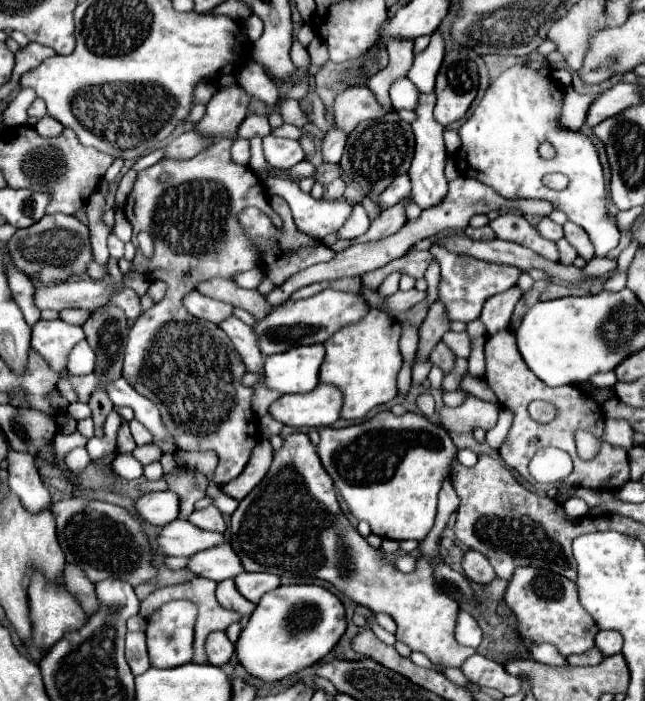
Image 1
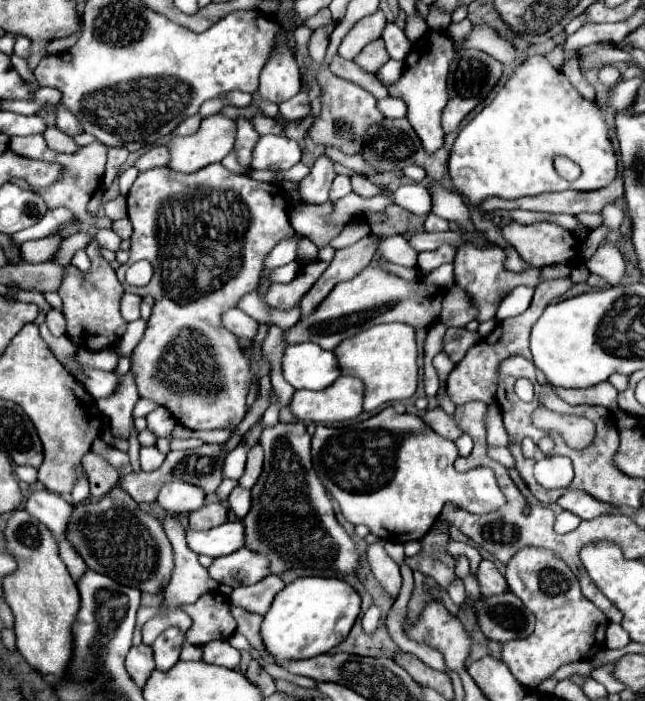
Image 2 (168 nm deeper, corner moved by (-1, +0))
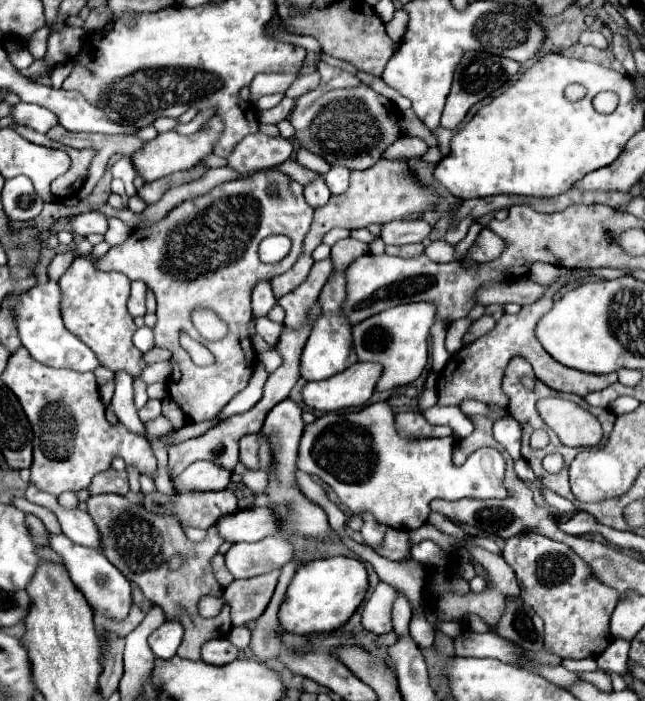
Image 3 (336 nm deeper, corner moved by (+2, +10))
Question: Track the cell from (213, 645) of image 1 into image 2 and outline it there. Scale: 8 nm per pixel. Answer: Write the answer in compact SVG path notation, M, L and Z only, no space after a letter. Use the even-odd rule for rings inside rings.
M214 640L206 646L202 646L204 650L204 662L208 664L216 664L216 666L224 666L224 668L236 668L240 662L240 652L234 650L226 640Z

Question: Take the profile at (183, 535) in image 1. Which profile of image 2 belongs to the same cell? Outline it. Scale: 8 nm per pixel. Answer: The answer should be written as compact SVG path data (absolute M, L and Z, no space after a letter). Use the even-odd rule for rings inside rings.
M242 520L226 522L222 526L210 528L210 530L190 530L186 532L188 546L196 554L206 554L212 558L232 554L234 550L244 546L244 530L242 530Z

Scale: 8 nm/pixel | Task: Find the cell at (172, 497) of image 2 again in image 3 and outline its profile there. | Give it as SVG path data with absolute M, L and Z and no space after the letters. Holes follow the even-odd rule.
M193 462L173 478L173 488L175 492L213 492L227 488L229 478L231 472L223 472L211 462Z

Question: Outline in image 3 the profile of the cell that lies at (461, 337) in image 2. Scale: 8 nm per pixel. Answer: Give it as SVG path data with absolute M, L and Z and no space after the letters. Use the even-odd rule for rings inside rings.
M481 316L481 318L475 320L475 322L469 326L469 330L465 332L465 336L463 336L463 344L471 344L471 342L475 342L479 336L487 334L493 326L495 326L495 320L493 320L491 316Z

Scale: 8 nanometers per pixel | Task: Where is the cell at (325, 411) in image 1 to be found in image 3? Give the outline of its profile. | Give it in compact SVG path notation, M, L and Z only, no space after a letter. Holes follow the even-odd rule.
M357 362L327 380L307 382L301 390L303 402L319 412L363 406L375 390L375 380L379 380L379 372L379 364Z

